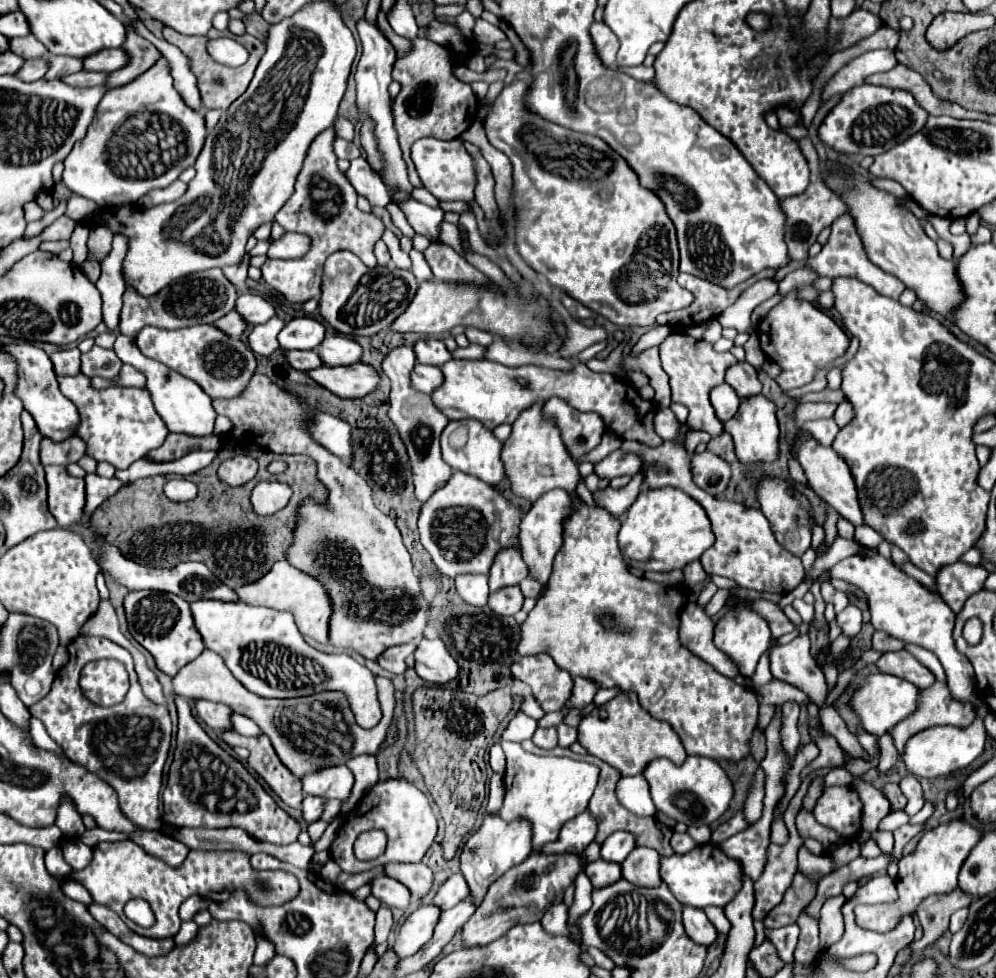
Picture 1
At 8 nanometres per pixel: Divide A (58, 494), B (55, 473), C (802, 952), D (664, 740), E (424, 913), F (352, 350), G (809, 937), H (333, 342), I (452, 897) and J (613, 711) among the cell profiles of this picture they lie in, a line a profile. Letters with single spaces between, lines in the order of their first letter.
A B
C G
D J
E
F H
I

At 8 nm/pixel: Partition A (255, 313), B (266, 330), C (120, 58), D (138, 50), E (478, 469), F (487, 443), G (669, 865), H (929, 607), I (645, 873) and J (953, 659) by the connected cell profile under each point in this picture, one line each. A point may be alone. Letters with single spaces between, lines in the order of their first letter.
A
B
C
D
E F
G
H J
I

